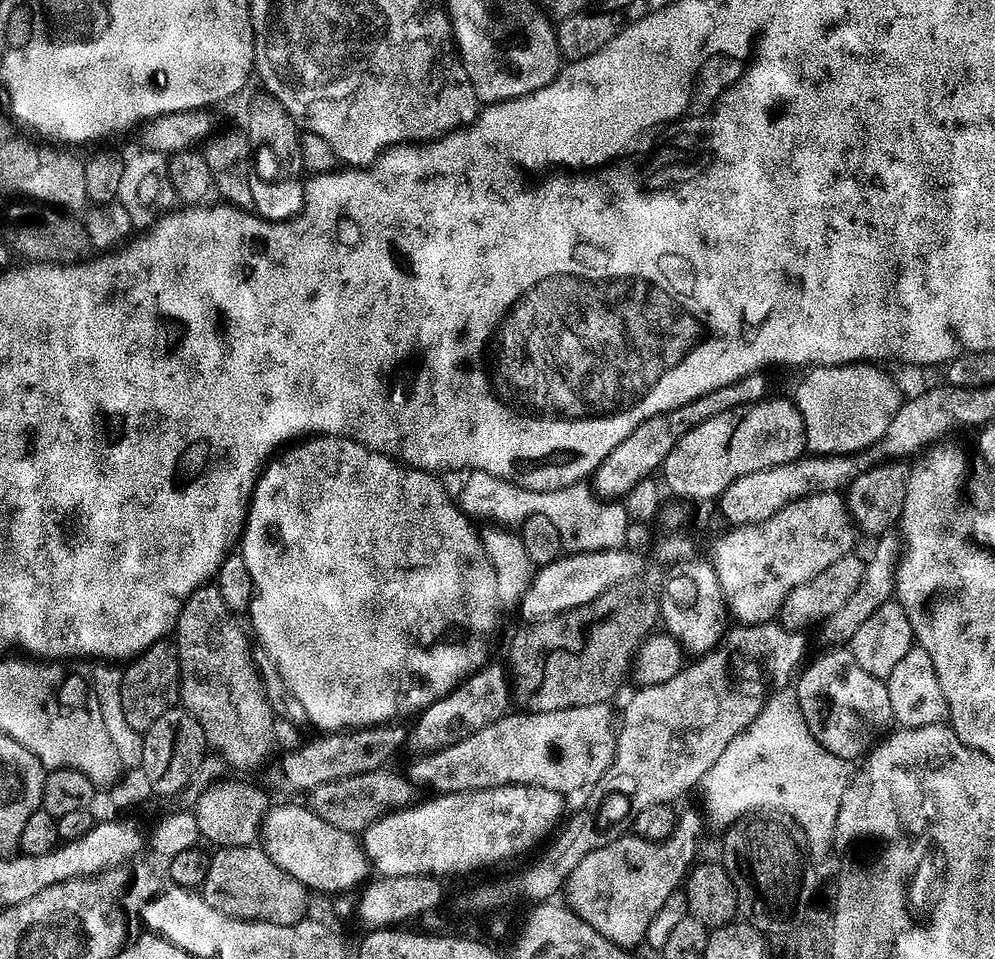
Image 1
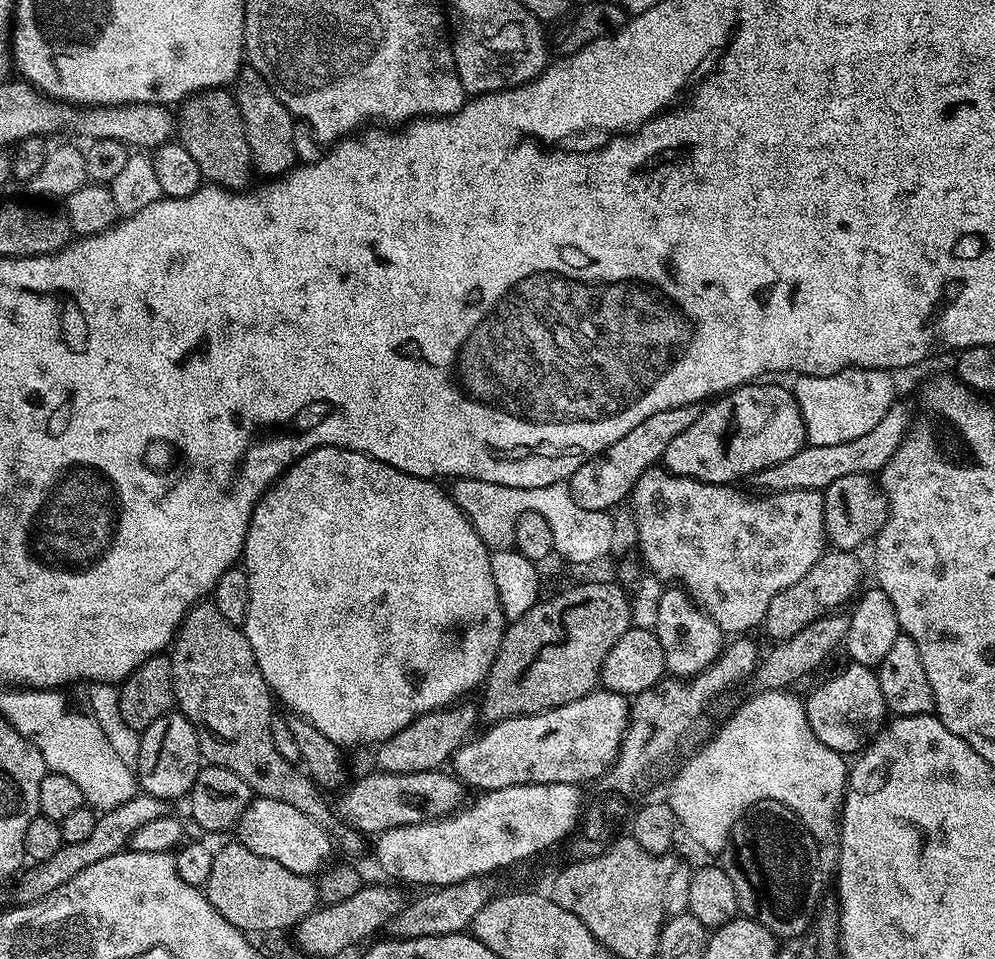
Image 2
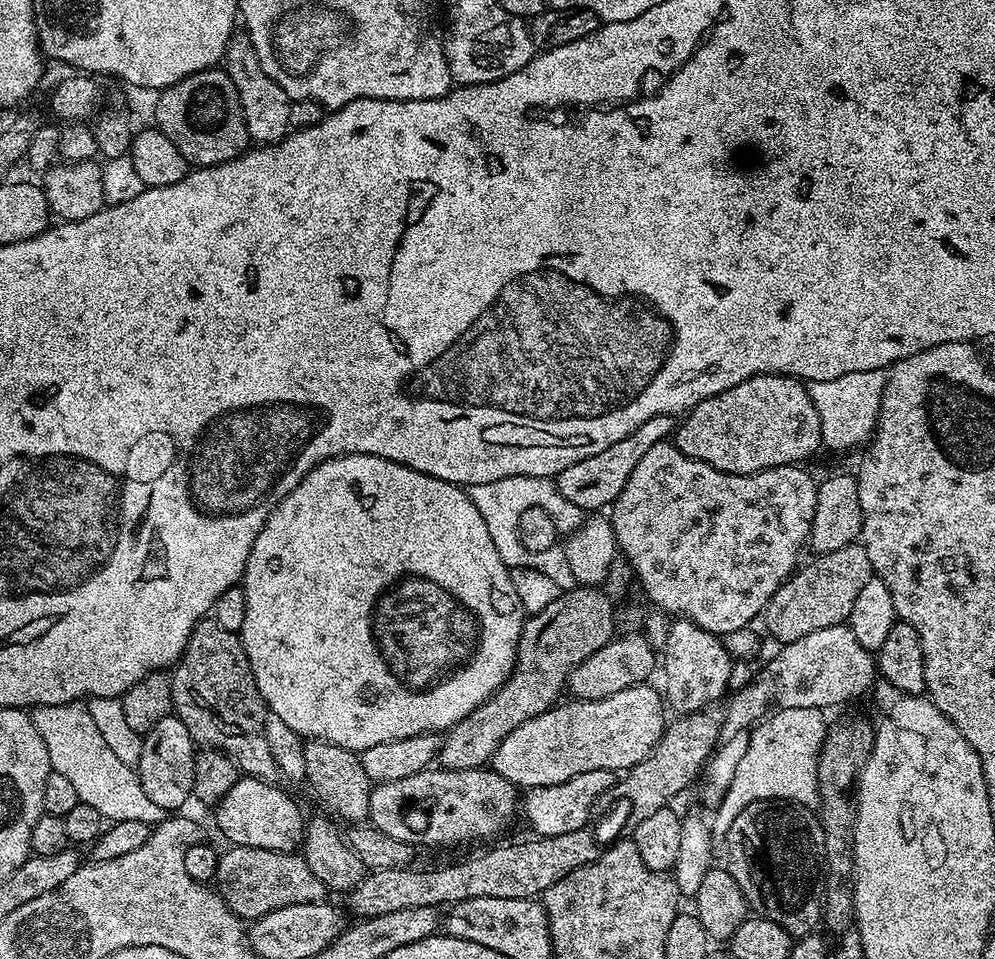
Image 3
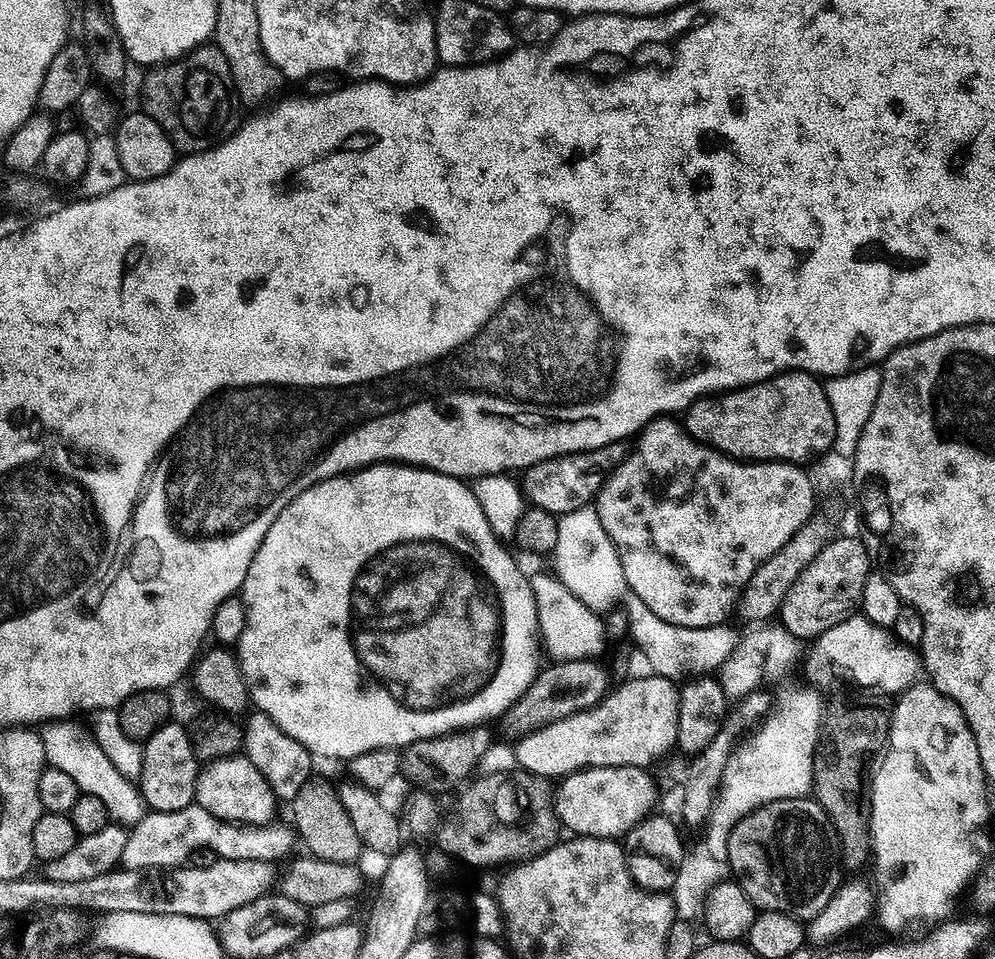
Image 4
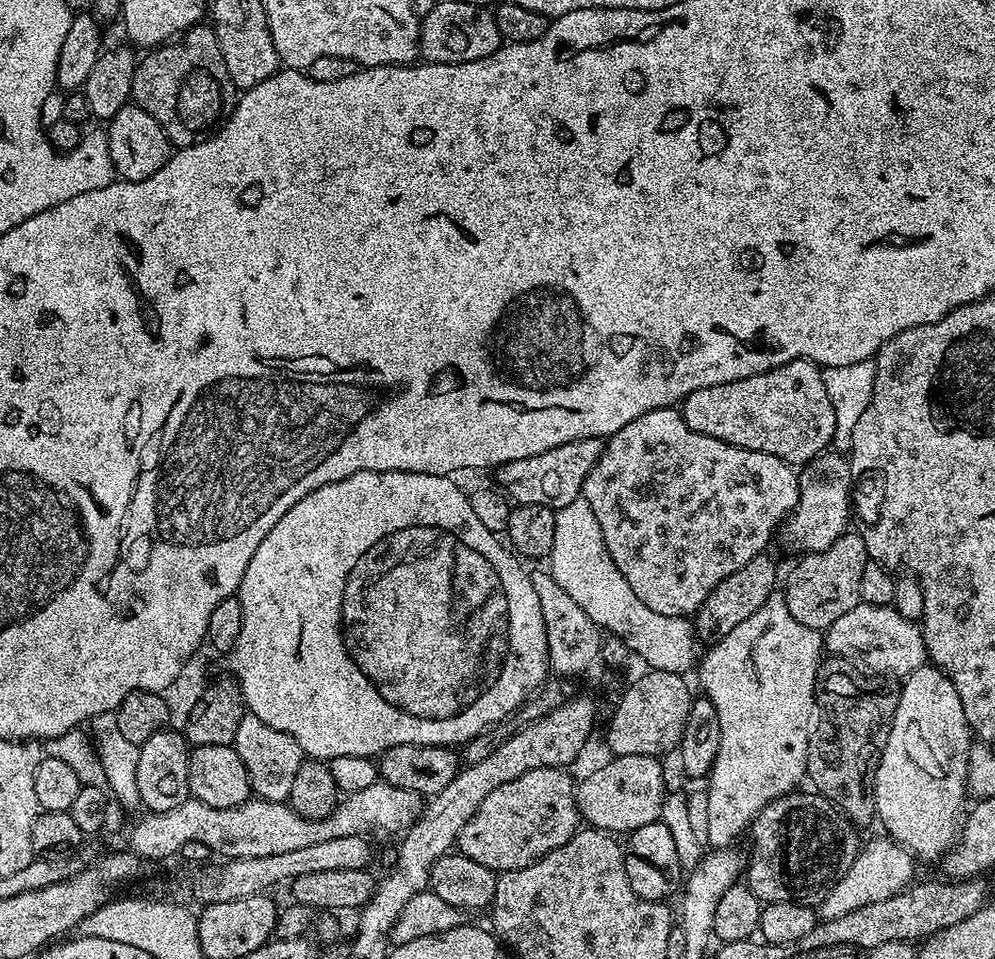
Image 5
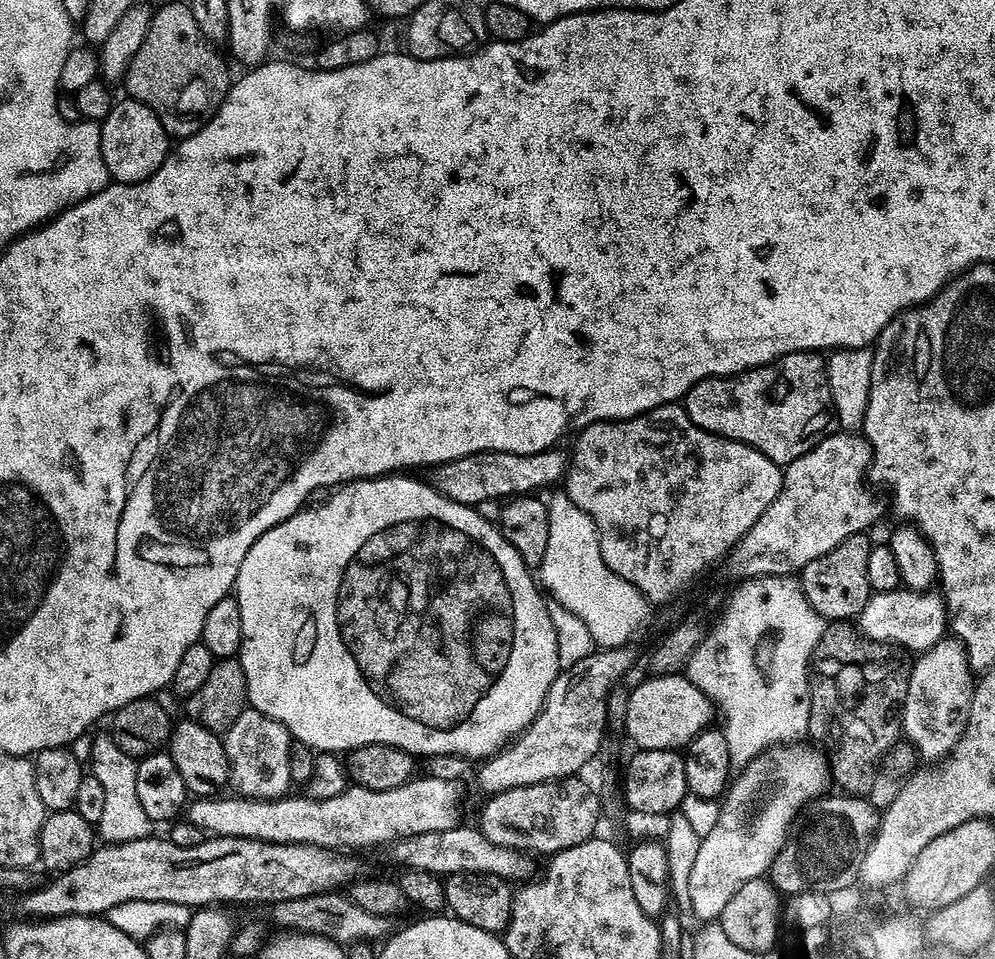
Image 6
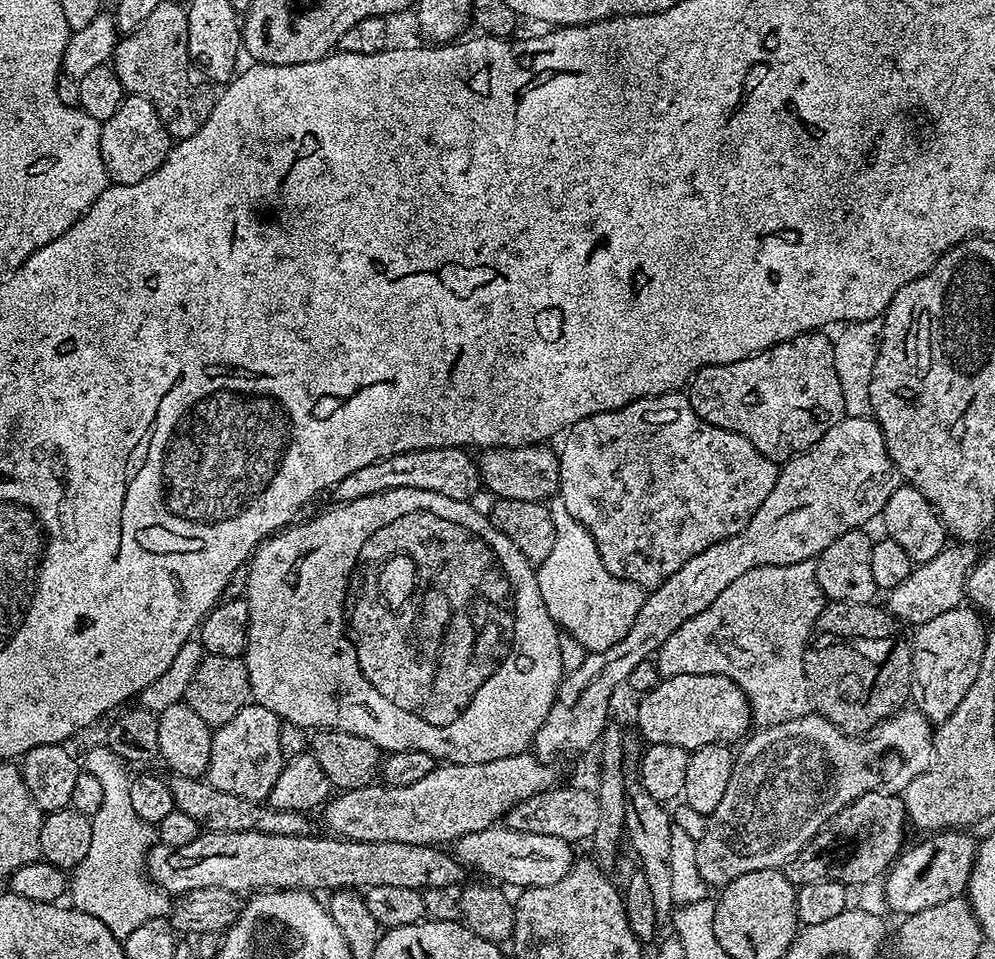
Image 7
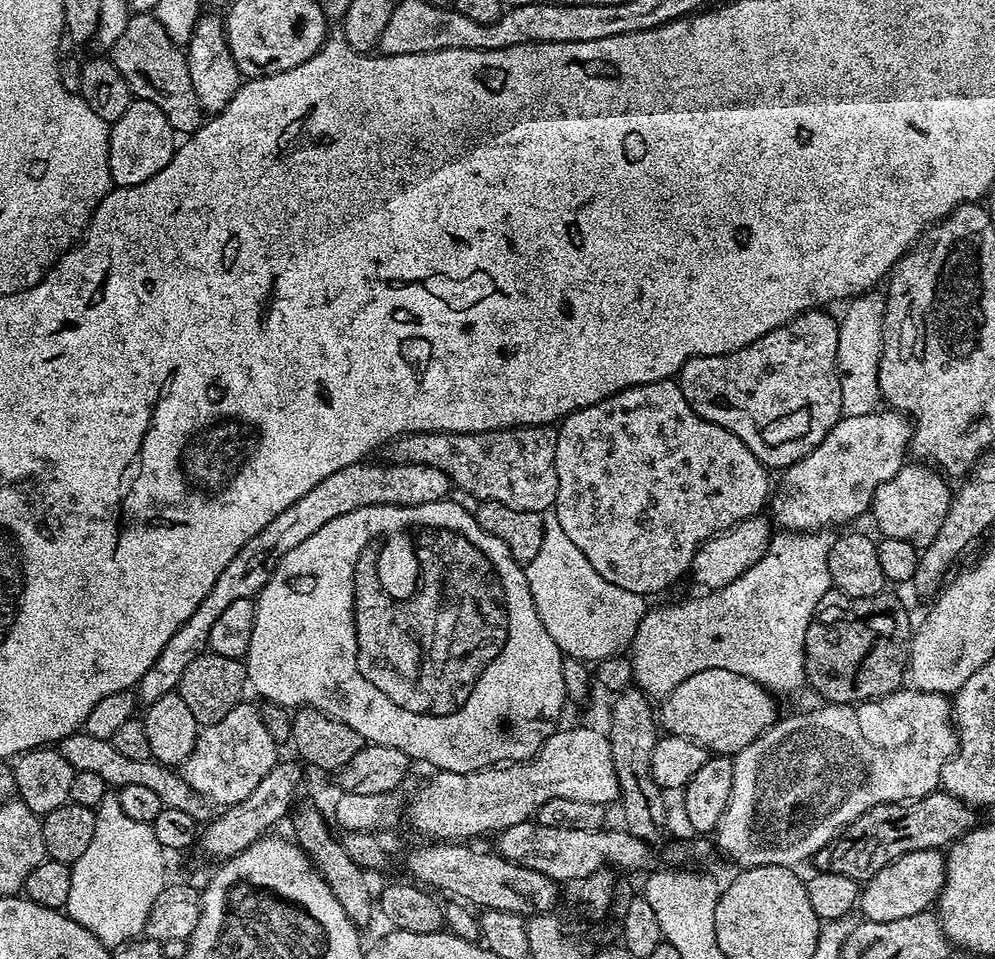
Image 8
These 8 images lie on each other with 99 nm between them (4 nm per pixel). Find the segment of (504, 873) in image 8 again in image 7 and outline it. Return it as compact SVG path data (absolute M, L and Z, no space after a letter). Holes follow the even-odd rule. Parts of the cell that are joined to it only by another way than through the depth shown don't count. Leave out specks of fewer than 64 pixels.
M204 830L190 846L175 848L153 843L148 852L148 875L160 891L169 894L187 894L203 888L221 888L237 894L289 888L367 890L374 886L455 889L466 880L465 865L451 851L430 844L371 844L323 835L288 837L254 831L220 833Z

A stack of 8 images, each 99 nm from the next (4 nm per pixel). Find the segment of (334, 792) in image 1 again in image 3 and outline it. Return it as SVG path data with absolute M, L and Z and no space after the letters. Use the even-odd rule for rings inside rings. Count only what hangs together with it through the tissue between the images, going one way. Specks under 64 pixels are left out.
M439 766L429 767L410 778L398 778L398 782L386 782L373 787L370 794L369 814L367 819L373 828L390 834L413 846L429 844L432 848L456 848L459 844L472 844L475 840L488 840L496 836L518 812L518 789L515 784L502 778L491 767L454 770L449 772Z

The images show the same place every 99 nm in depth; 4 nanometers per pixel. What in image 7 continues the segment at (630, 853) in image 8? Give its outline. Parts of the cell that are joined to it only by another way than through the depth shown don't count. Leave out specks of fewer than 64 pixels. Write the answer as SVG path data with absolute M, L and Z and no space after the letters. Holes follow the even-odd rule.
M507 826L478 830L454 841L454 855L461 864L469 869L477 868L489 881L504 886L513 884L516 890L554 886L554 882L562 882L574 863L572 848L573 845L562 838L550 838L548 834L530 834Z

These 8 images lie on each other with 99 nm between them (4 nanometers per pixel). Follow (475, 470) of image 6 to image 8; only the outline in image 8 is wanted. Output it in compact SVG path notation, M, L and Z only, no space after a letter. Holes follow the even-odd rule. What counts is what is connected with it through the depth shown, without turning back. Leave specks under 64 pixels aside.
M372 462L351 464L330 474L330 478L322 478L322 482L318 482L318 486L310 490L310 494L302 494L302 498L298 498L294 506L286 506L286 510L282 510L282 514L278 514L274 522L266 526L266 530L258 530L258 534L254 534L254 538L250 538L250 542L246 542L242 550L238 550L238 554L230 558L230 566L226 566L226 570L218 574L218 582L210 586L210 594L202 598L202 606L198 606L198 610L194 610L194 614L190 614L190 618L182 622L174 638L170 638L170 642L162 646L162 654L156 659L154 666L150 666L146 674L142 674L134 689L134 695L141 700L141 705L153 704L158 702L158 698L162 698L162 694L177 691L186 666L190 666L196 656L209 651L210 630L214 627L214 621L226 611L226 606L239 600L252 600L266 586L281 558L290 554L294 546L306 542L306 538L310 538L314 530L322 530L322 526L330 522L330 518L350 514L350 510L358 510L362 506L418 506L426 502L438 502L445 499L451 493L448 491L453 491L454 488L448 476L434 466L368 463Z

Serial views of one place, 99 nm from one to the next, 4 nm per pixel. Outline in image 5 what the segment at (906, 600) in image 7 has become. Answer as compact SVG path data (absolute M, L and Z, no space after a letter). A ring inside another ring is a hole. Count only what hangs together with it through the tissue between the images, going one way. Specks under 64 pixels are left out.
M862 602L854 606L854 610L846 610L846 614L838 618L838 622L826 629L824 648L832 651L832 656L841 661L853 660L854 663L869 668L864 669L869 673L889 672L897 678L909 676L926 662L921 625L915 620L902 618L896 607L887 604L874 606Z

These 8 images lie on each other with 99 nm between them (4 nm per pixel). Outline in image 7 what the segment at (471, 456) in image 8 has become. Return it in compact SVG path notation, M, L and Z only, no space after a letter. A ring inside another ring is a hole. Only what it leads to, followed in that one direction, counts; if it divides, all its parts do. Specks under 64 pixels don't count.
M527 444L521 448L490 448L481 451L478 456L480 483L485 489L493 492L493 497L501 500L517 500L518 502L548 502L560 490L560 457L544 444Z

